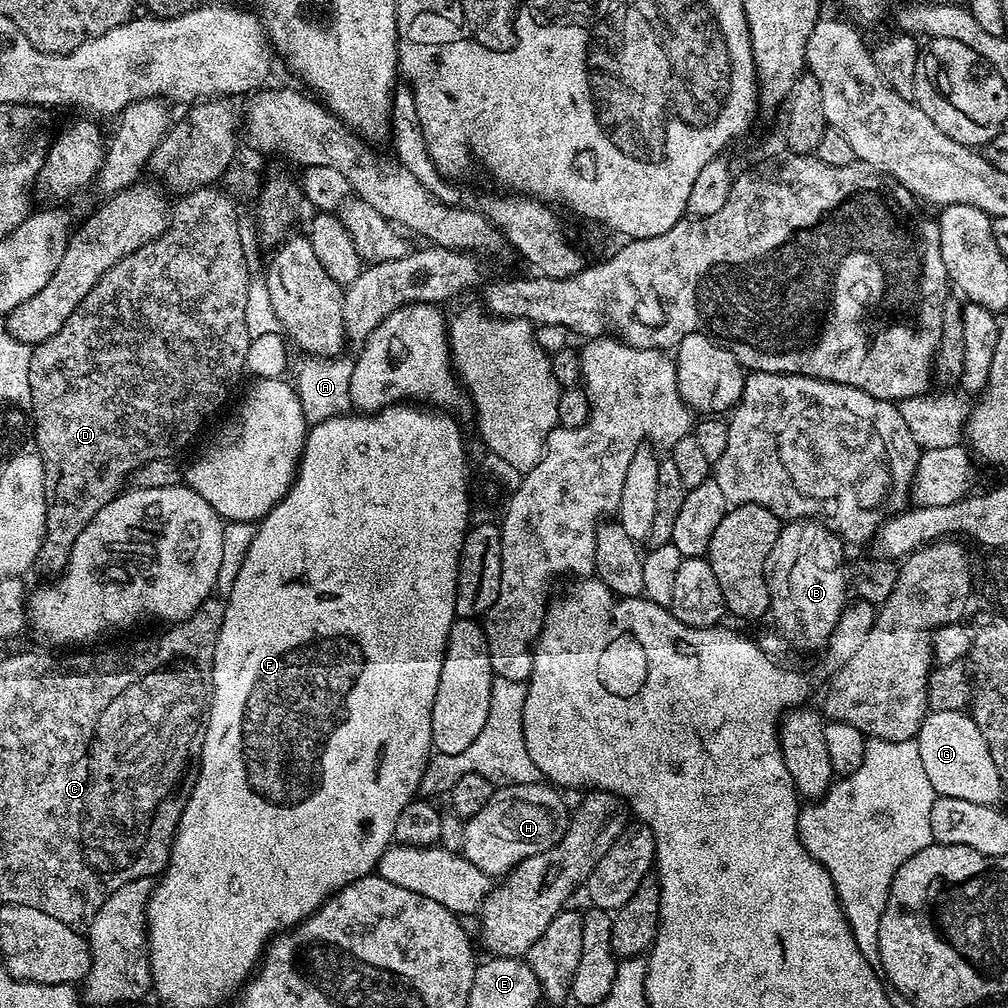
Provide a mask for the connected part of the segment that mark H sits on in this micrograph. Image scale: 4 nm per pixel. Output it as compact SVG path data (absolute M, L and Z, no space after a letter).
M544 782L497 787L490 802L478 814L467 817L462 855L487 876L500 878L516 868L518 862L550 850L566 834L570 819L569 805L564 805L559 794Z

